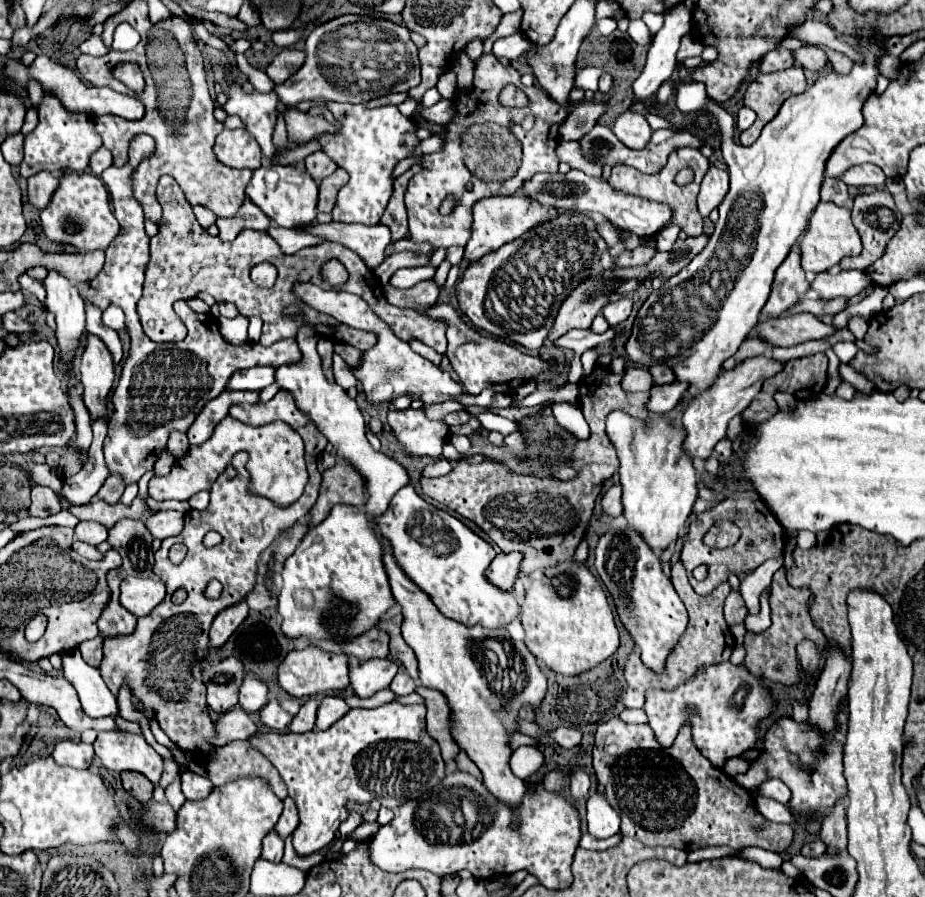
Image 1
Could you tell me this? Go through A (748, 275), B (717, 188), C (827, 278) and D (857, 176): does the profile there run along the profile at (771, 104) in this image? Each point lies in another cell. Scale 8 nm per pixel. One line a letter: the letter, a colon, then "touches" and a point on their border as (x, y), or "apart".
A: touches (773, 117)
B: apart
C: apart
D: apart

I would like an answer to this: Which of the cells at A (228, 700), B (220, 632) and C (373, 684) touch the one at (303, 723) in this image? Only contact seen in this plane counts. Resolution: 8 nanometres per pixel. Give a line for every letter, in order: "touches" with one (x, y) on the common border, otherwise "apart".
A: apart
B: apart
C: apart

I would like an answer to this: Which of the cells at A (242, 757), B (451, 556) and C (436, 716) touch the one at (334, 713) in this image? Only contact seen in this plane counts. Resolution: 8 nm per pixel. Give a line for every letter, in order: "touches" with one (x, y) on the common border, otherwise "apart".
A: apart
B: apart
C: apart

